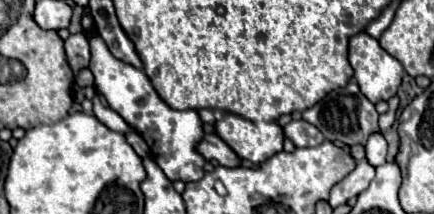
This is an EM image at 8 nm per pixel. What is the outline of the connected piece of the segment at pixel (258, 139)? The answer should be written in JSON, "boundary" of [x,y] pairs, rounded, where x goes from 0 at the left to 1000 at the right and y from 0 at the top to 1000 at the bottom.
{"boundary":[[[518,533],[495,579],[505,645],[532,682],[551,738],[601,766],[652,701],[652,598],[638,570],[583,579],[546,533]]]}

